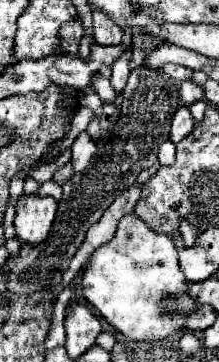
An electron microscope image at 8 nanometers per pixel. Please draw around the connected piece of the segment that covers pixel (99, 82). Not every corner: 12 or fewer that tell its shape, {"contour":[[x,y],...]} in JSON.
{"contour":[[101,74],[93,76],[91,84],[99,98],[113,96],[111,84]]}

